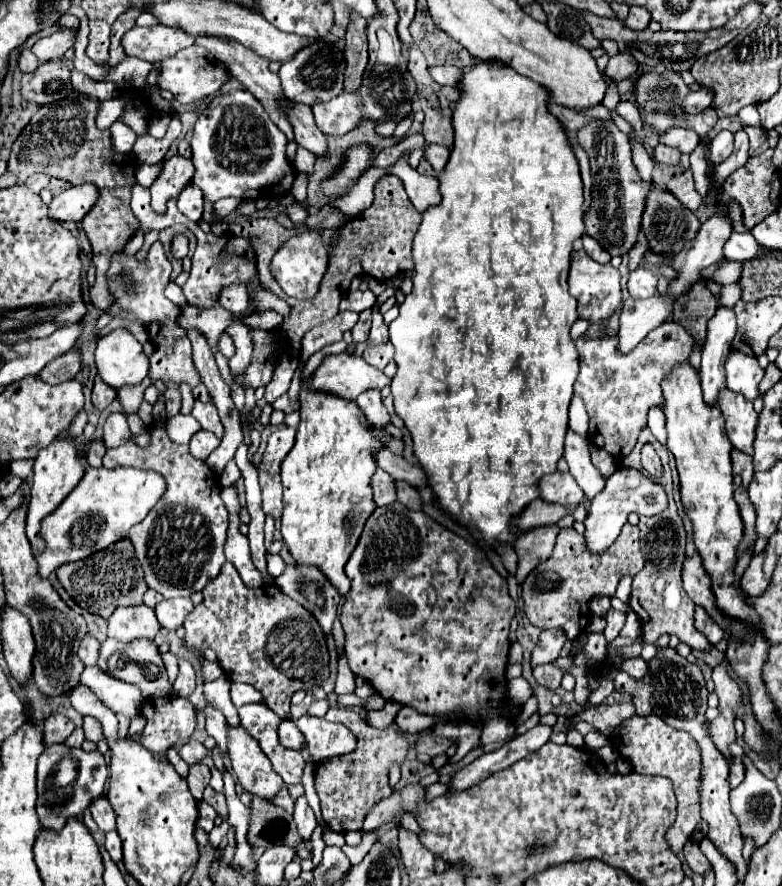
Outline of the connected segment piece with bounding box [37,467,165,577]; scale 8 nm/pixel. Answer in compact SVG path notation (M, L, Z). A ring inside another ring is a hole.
M87 467L87 473L79 481L79 485L69 493L69 497L65 497L65 501L53 513L49 513L45 521L41 521L41 539L45 541L45 549L37 553L39 575L49 577L49 573L53 573L57 567L71 561L85 559L91 553L101 551L113 545L115 541L127 537L129 529L145 519L149 509L161 499L163 493L165 493L165 479L155 471L139 471L139 469L127 469L127 467L117 467L117 469Z

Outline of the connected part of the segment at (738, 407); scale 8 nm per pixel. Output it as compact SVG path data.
M725 389L725 393L717 397L717 405L725 415L725 429L733 447L751 455L757 417L759 417L753 409L753 403L745 401L745 397L741 397L739 393Z

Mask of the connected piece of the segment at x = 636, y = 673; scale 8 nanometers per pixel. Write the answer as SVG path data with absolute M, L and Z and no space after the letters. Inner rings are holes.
M631 659L631 661L625 661L623 665L621 665L621 669L623 671L629 671L635 679L641 679L643 675L645 675L645 671L647 671L647 661L645 659Z

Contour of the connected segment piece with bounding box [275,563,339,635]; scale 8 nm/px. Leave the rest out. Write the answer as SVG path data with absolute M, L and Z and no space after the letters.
M289 563L285 565L285 571L275 579L275 585L291 599L305 605L325 629L325 635L331 633L333 621L337 619L339 593L333 589L333 585L329 585L325 573L311 565Z

